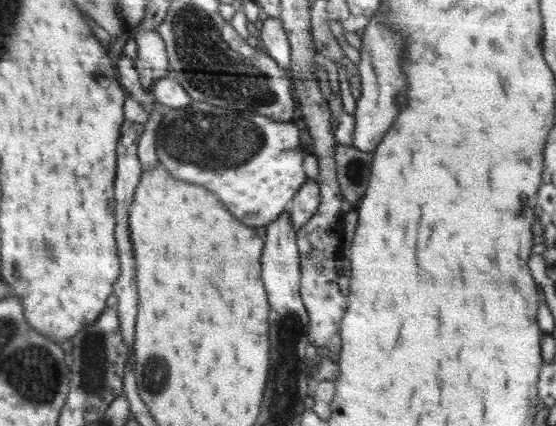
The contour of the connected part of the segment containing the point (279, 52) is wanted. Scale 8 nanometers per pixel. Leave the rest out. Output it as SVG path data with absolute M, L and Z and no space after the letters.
M266 17L262 29L257 32L264 44L265 53L271 56L284 69L290 69L290 46L283 22L279 18Z

